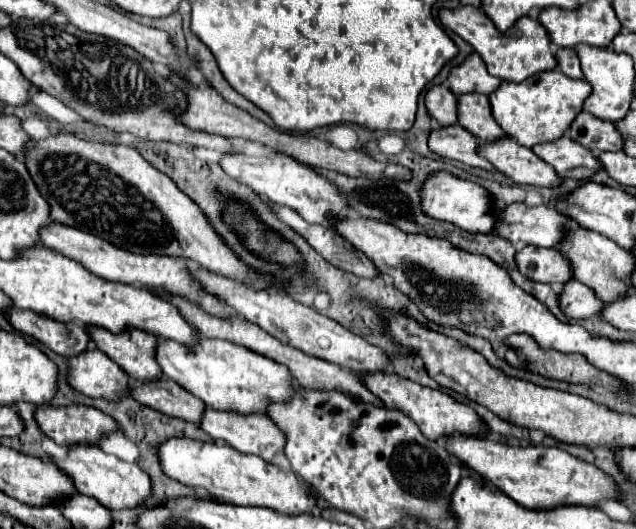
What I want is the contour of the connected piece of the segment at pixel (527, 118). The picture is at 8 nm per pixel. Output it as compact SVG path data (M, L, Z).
M561 69L545 71L543 75L533 75L523 83L503 83L489 101L493 107L493 117L501 129L513 137L523 147L533 147L537 143L547 143L563 137L575 117L583 111L585 99L591 95L593 87L587 81L573 81L563 75Z

